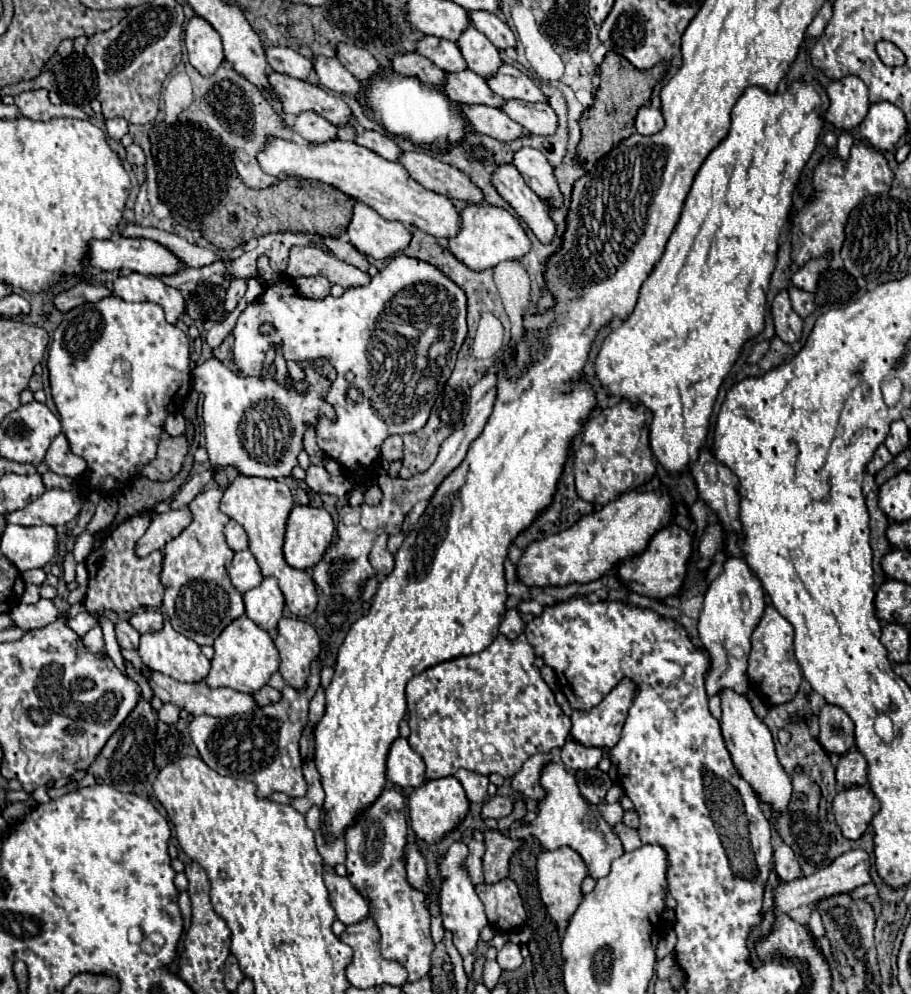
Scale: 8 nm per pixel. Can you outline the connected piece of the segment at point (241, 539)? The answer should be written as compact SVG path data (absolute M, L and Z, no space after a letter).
M230 520L224 528L224 536L226 536L226 544L230 546L230 550L234 550L234 552L248 550L248 536L238 522Z

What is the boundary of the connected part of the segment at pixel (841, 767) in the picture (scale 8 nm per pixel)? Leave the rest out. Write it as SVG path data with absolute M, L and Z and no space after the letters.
M856 748L840 756L840 762L836 766L836 780L844 788L868 784L868 762Z

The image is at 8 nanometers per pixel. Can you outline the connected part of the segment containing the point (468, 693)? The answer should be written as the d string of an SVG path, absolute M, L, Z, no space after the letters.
M498 634L494 642L482 652L430 666L406 684L406 702L410 716L408 744L416 754L422 756L426 764L424 778L454 776L460 768L484 776L500 774L504 778L512 778L532 754L550 752L564 746L572 722L556 704L554 694L542 680L540 670L534 666L534 660L534 648L524 634L520 634L516 640Z

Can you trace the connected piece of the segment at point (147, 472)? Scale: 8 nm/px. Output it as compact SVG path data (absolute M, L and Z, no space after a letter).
M184 436L162 438L156 460L152 460L148 466L144 466L144 470L140 474L150 480L166 482L180 472L186 452L188 452L188 442Z

